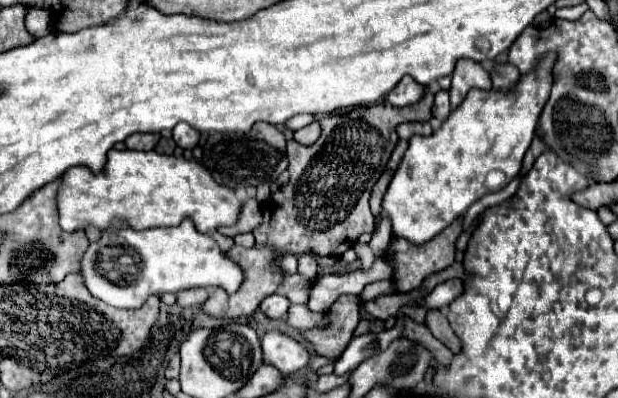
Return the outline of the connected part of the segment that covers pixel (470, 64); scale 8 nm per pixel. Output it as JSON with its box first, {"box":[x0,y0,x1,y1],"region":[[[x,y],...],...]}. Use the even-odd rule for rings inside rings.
{"box":[449,60,491,110],"region":[[[459,60],[451,78],[453,78],[453,84],[451,84],[449,94],[451,94],[453,110],[463,102],[463,98],[467,96],[471,88],[481,88],[481,90],[491,88],[489,74],[483,70],[479,62],[473,62],[473,60]]]}

